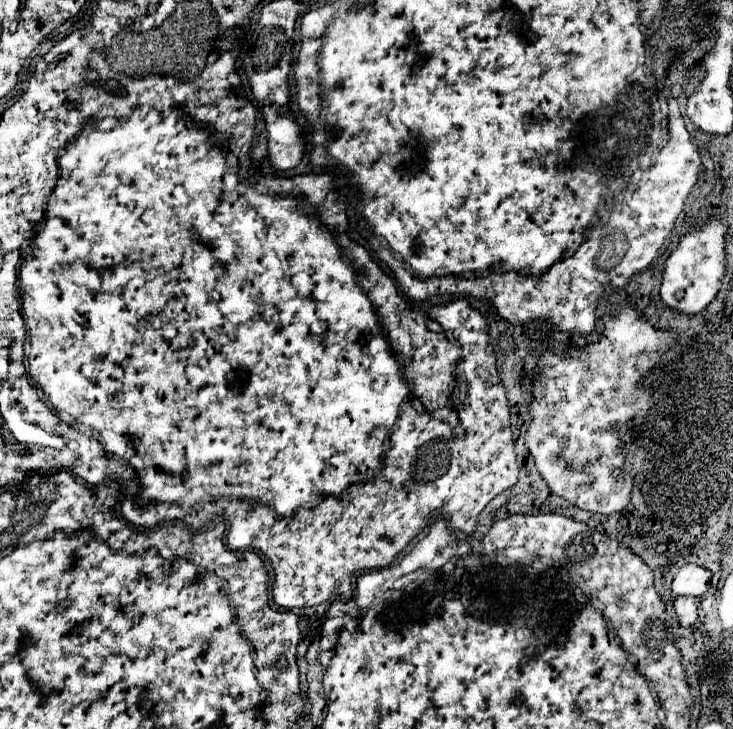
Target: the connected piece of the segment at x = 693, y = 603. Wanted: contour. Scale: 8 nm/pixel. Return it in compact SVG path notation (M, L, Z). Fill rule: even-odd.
M677 597L673 607L675 615L681 627L691 627L697 621L697 607L699 607L699 597Z

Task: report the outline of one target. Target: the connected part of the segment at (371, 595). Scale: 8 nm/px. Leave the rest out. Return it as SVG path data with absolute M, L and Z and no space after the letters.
M372 571L357 578L354 599L360 610L366 609L382 590L382 571Z

